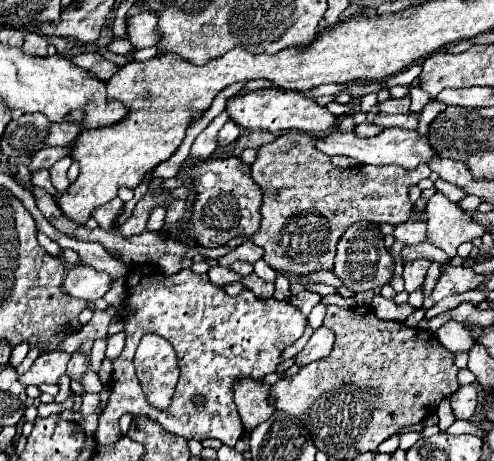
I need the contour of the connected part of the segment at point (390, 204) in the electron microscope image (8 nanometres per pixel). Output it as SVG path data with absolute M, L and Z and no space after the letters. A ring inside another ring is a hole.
M285 132L275 142L263 144L259 148L255 164L251 164L251 176L263 190L261 204L261 228L251 236L251 240L263 248L263 260L269 268L281 274L311 274L315 270L333 270L335 262L335 246L339 236L355 224L355 220L371 220L377 224L403 224L411 214L409 188L419 180L431 174L429 164L419 164L417 168L401 168L401 166L351 166L337 168L331 164L329 156L313 148L313 136L303 132Z

